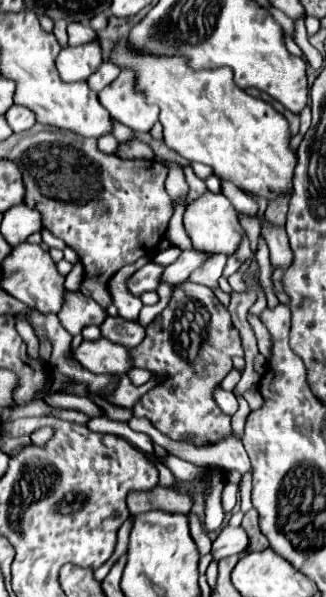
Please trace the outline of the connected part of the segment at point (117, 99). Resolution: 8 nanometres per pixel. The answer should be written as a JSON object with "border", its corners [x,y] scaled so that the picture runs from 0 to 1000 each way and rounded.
{"border":[[[374,117],[368,127],[331,141],[307,157],[307,174],[331,184],[337,198],[393,211],[411,221],[460,221],[460,214],[485,204],[485,178],[454,178],[405,144],[411,124],[399,117]]]}

